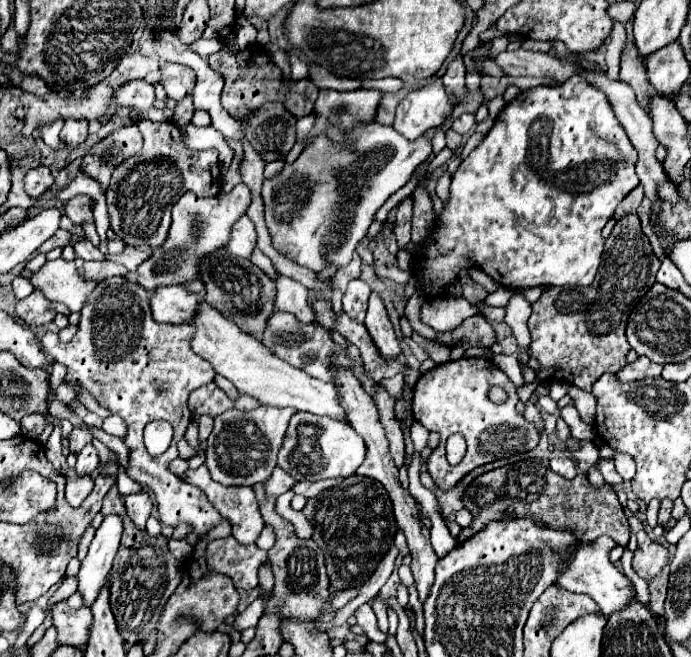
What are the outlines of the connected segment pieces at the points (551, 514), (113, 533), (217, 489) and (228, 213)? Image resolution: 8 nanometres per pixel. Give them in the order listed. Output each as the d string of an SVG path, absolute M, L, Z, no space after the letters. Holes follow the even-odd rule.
M545 458L521 460L515 466L511 464L511 468L501 466L489 470L479 478L475 478L471 486L467 486L461 500L463 506L475 516L475 520L469 528L463 528L463 532L457 538L459 542L471 538L489 522L509 520L509 518L529 518L535 520L539 526L565 530L581 542L591 542L605 534L625 548L631 538L625 510L611 486L597 490L589 484L585 474L577 474L573 480L563 480L559 474L551 472L549 460ZM509 478L511 478L511 490L505 490L509 486Z
M105 516L101 526L95 532L95 538L89 546L89 552L85 560L81 562L81 570L77 574L79 578L79 592L83 594L85 606L91 606L97 598L99 588L105 582L107 572L111 570L113 558L119 550L123 532L123 518L121 516Z
M201 464L197 470L187 470L183 478L185 482L203 488L217 512L231 522L233 538L239 544L249 546L257 542L263 530L263 518L251 488L227 488L223 484L215 484L207 472L207 464Z
M247 184L235 186L231 192L219 192L213 198L199 198L193 192L185 192L173 206L171 214L171 228L167 232L167 240L153 250L153 254L139 264L137 268L137 282L147 290L153 292L155 288L165 288L171 284L187 284L199 280L199 260L225 248L231 238L231 228L245 214L251 202L251 192Z

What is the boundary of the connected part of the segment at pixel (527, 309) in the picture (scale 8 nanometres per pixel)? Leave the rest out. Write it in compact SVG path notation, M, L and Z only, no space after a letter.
M515 292L513 298L507 304L505 322L511 326L513 336L517 338L517 344L521 350L529 348L529 330L527 330L527 318L531 316L531 304L523 298L521 292Z

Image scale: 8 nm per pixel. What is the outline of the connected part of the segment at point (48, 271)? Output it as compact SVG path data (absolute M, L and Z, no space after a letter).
M65 258L47 260L37 272L31 272L29 282L49 300L63 302L73 312L81 310L87 294L93 290L93 286L87 286L79 276L75 262L67 262Z

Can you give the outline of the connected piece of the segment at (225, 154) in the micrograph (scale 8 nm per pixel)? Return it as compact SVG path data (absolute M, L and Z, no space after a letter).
M187 122L181 126L183 132L183 142L187 144L187 148L191 150L207 150L207 148L215 148L219 150L219 164L223 170L229 168L231 158L233 158L233 150L227 144L227 140L223 138L221 132L217 132L213 126L205 126L199 128L193 122Z

